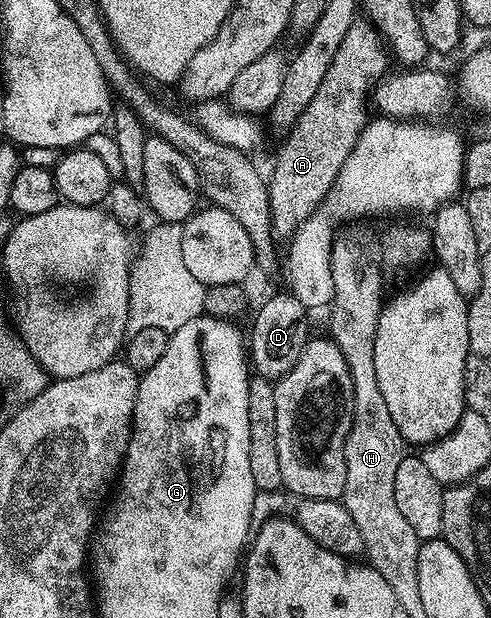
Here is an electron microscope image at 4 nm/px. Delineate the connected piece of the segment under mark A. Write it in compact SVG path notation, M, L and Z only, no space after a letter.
M368 20L354 21L353 26L347 31L347 35L343 37L339 51L335 53L331 67L327 67L327 75L323 75L323 83L319 83L319 91L315 91L315 99L311 99L311 103L307 103L303 115L297 117L297 124L286 136L290 137L286 139L285 146L278 151L277 162L273 165L273 174L268 174L269 214L274 238L292 238L295 230L317 211L325 196L329 194L333 180L339 175L347 155L351 155L357 137L365 129L367 124L365 104L367 106L370 104L371 90L386 75L389 61L391 62L391 57L380 33L369 24Z

